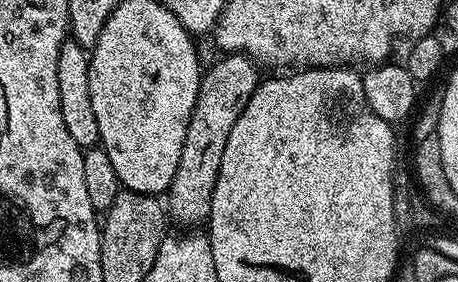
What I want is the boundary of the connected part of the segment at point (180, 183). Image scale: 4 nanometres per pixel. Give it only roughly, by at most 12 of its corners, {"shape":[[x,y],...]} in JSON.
{"shape":[[234,53],[202,72],[165,207],[208,222],[229,132],[261,82]]}

